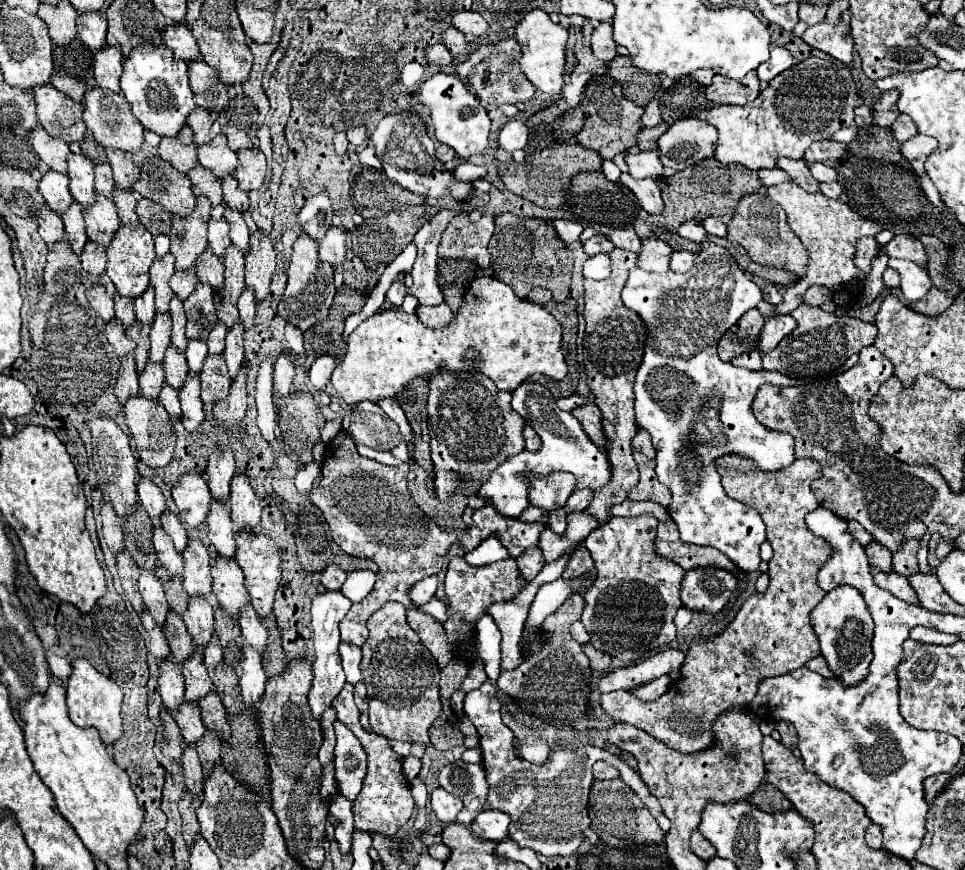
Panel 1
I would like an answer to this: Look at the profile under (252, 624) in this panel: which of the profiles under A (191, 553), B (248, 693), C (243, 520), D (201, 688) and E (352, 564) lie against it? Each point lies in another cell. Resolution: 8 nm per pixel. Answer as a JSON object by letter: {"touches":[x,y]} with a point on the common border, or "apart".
{"A":"apart","B":{"touches":[253,648]},"C":"apart","D":"apart","E":"apart"}

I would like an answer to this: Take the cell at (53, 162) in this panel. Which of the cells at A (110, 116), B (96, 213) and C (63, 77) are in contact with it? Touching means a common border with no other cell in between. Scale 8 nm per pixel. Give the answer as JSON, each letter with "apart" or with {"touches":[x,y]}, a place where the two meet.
{"A":"apart","B":"apart","C":"apart"}

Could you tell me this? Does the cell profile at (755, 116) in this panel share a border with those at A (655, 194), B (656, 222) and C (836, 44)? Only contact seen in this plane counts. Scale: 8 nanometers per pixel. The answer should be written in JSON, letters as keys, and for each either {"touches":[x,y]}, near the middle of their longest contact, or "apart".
{"A":"apart","B":{"touches":[734,163]},"C":{"touches":[841,61]}}

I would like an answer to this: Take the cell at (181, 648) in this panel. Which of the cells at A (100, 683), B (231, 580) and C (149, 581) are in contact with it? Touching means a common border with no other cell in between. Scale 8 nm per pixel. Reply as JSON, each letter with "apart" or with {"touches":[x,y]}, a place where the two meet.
{"A":"apart","B":"apart","C":{"touches":[166,619]}}

